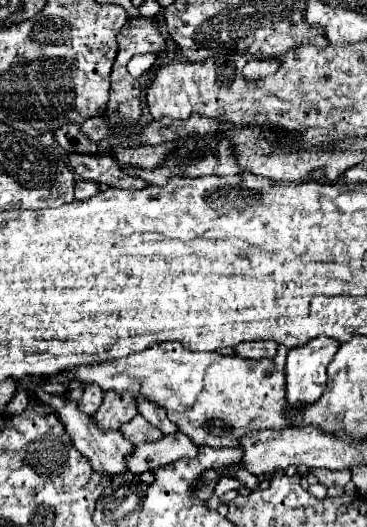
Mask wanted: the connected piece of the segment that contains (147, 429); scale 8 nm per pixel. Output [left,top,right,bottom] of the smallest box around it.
[120,414,164,446]

